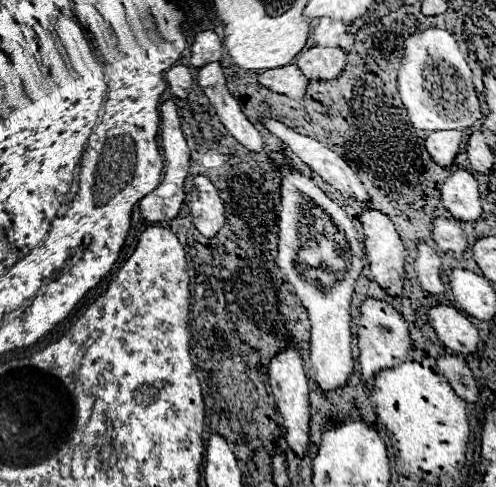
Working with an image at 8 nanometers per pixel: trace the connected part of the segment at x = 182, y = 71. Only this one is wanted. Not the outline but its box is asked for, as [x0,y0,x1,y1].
[166,64,192,100]

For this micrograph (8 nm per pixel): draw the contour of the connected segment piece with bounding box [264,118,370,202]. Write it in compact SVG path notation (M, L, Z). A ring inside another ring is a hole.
M266 118L266 120L264 120L264 126L266 126L274 136L278 136L278 138L280 138L300 160L304 160L316 174L320 174L332 188L336 188L342 196L354 198L354 200L362 200L362 202L368 202L368 200L370 200L370 194L368 194L366 188L362 186L362 182L360 182L360 178L356 176L356 172L354 172L336 152L332 152L330 148L326 148L324 144L320 144L320 142L314 140L314 138L308 138L308 136L302 136L302 134L294 132L292 128L284 126L284 124L278 122L278 120Z

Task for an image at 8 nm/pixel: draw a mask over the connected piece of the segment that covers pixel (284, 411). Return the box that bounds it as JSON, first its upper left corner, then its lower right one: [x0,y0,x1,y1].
[268,346,310,454]

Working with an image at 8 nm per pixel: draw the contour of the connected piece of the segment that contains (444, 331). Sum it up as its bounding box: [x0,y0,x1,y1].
[428,304,480,354]

